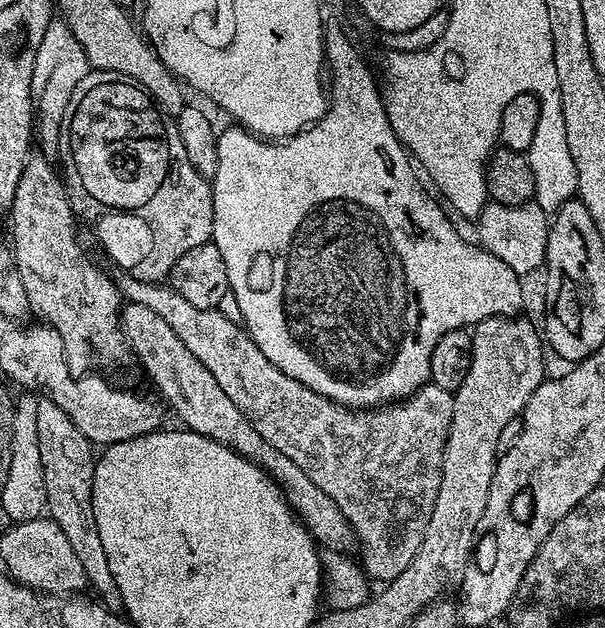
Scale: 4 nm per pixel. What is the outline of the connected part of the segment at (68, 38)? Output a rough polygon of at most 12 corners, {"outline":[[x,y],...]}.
{"outline":[[51,20],[32,70],[37,138],[54,149],[84,47],[65,20]]}

